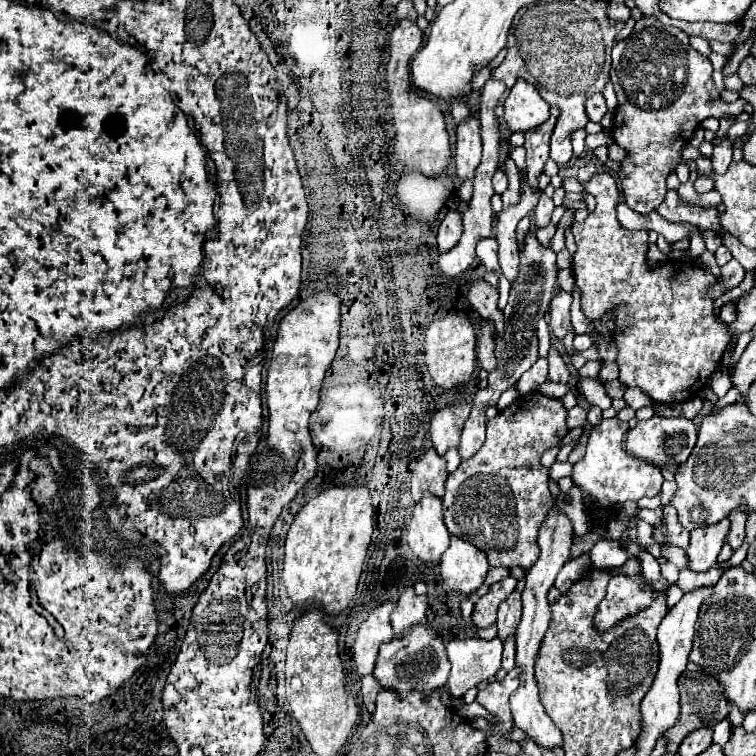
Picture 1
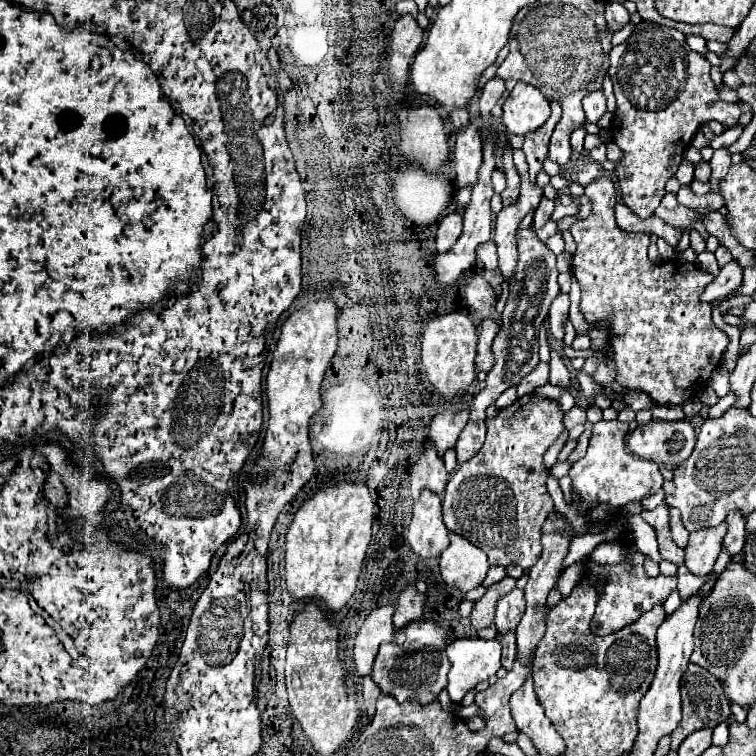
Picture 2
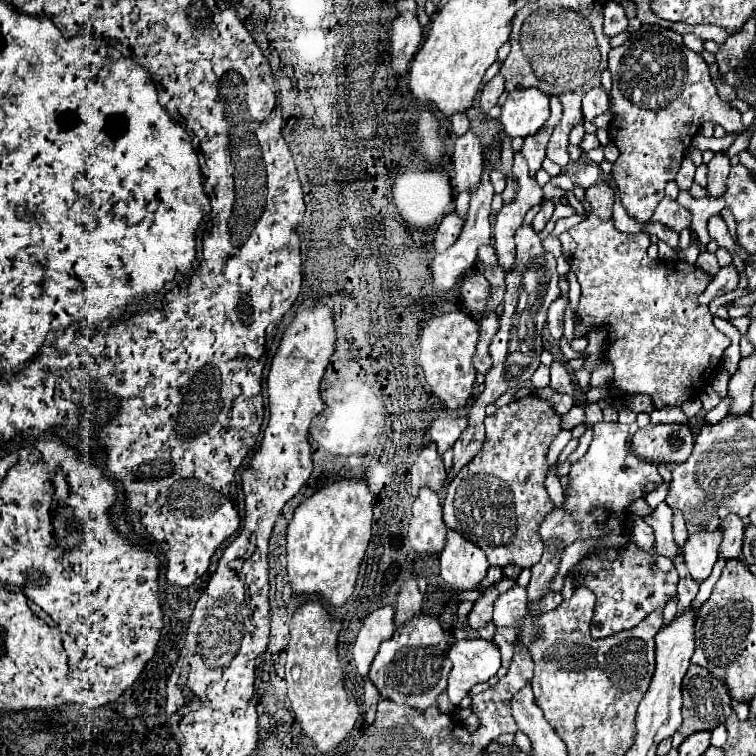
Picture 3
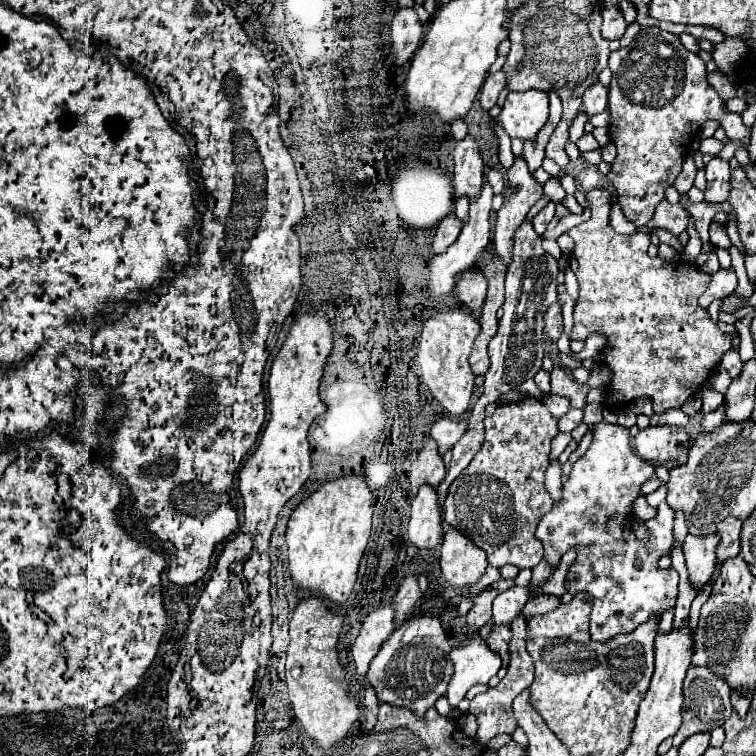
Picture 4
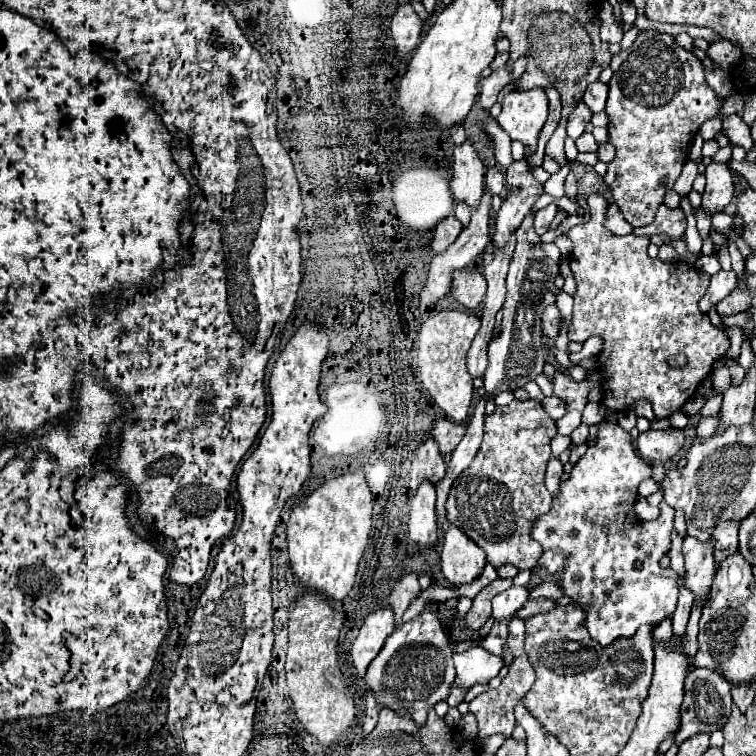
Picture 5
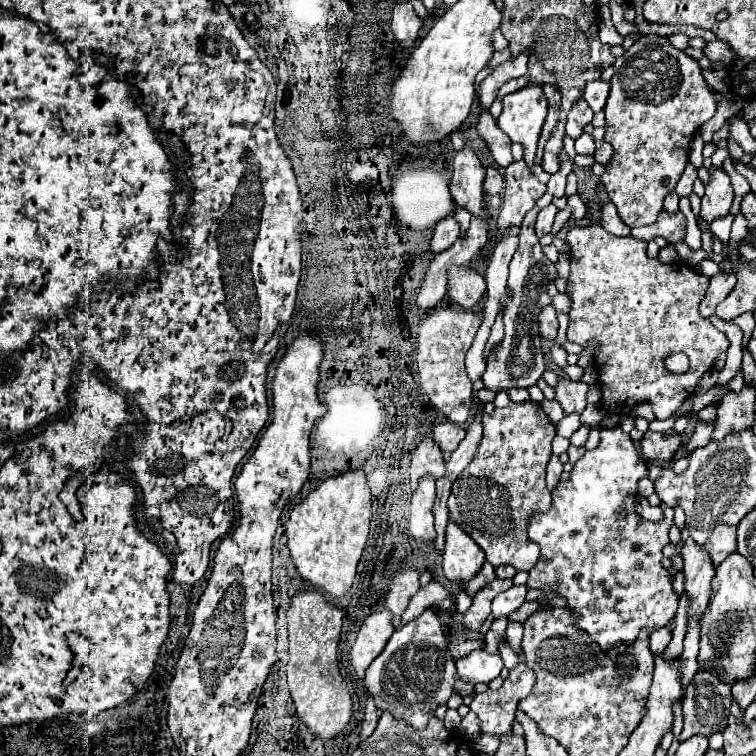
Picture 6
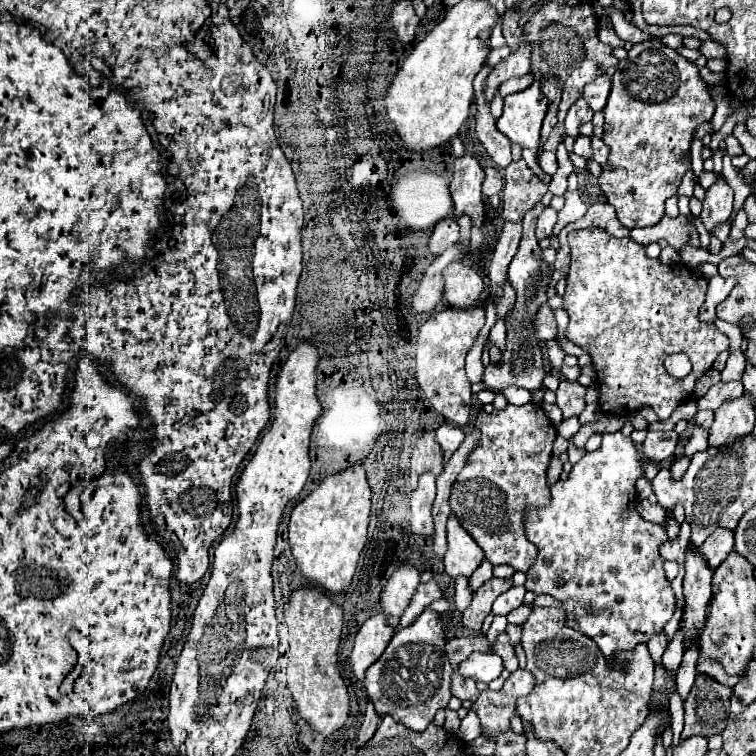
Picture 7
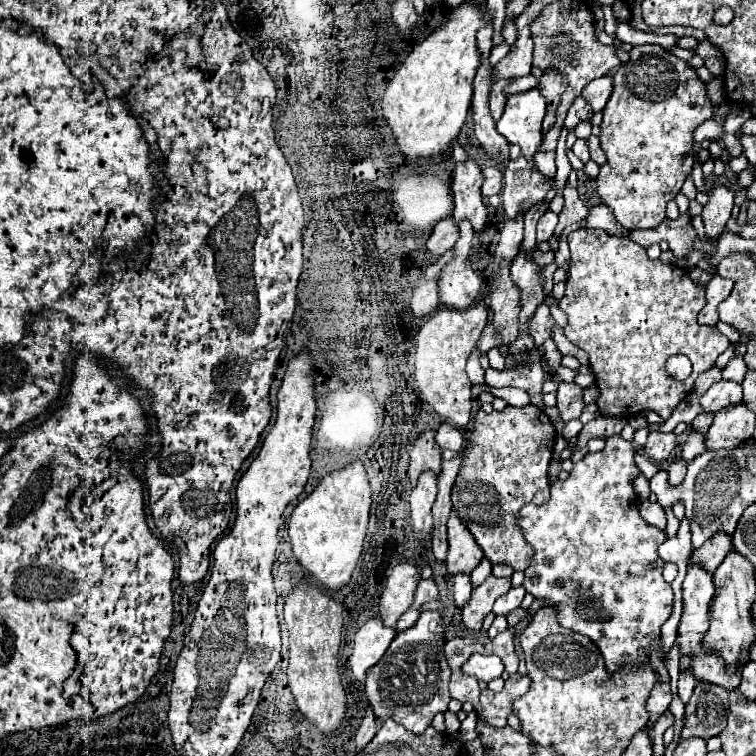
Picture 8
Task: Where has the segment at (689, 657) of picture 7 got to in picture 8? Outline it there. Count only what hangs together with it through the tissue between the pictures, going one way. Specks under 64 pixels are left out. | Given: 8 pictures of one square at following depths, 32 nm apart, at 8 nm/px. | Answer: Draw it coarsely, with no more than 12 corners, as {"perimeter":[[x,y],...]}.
{"perimeter":[[690,672],[678,680],[680,700],[686,704],[694,692],[696,680]]}

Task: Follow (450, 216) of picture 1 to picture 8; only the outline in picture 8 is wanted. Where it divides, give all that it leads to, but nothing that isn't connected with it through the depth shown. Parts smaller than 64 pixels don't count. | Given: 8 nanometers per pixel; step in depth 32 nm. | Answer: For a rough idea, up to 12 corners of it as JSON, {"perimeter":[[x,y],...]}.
{"perimeter":[[452,218],[440,220],[426,250],[442,256],[458,240]]}

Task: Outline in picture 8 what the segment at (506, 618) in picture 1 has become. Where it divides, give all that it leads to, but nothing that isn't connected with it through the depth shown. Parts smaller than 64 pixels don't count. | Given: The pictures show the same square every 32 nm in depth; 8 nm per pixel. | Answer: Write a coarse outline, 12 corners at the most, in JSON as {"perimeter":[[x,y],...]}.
{"perimeter":[[510,588],[494,602],[494,614],[508,614],[520,606],[526,590]]}

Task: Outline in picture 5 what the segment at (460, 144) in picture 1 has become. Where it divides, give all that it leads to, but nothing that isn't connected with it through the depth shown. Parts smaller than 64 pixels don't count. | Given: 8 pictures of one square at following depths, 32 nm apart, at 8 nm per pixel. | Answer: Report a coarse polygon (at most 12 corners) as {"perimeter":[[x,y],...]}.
{"perimeter":[[470,142],[454,148],[450,190],[478,206],[486,168]]}

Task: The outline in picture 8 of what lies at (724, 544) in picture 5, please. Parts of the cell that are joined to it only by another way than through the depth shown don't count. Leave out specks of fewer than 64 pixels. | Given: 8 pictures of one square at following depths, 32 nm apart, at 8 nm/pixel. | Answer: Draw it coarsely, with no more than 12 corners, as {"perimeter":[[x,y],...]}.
{"perimeter":[[720,532],[690,558],[714,572],[732,548],[732,538]]}

